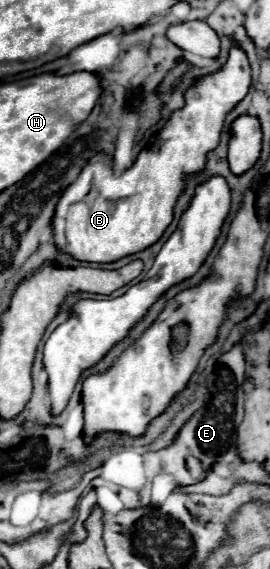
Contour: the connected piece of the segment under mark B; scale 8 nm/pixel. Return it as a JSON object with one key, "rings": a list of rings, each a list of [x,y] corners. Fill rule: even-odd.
{"rings":[[[232,42],[226,64],[194,80],[184,92],[184,106],[170,114],[154,144],[140,150],[130,168],[116,176],[112,154],[82,168],[56,206],[56,246],[82,262],[114,262],[154,244],[172,222],[174,204],[184,190],[184,176],[204,168],[206,154],[218,146],[226,114],[246,96],[248,88],[248,56]]]}

